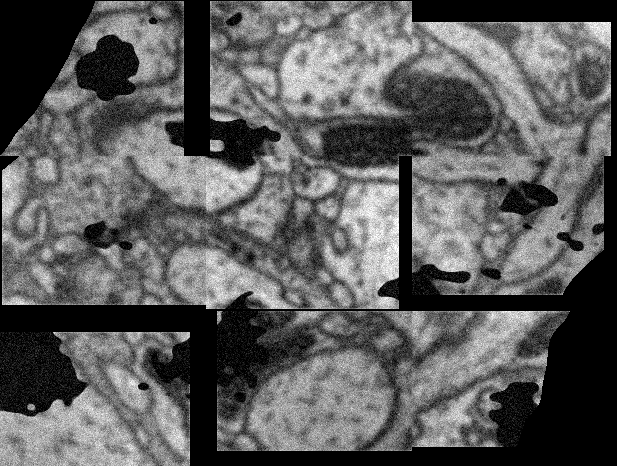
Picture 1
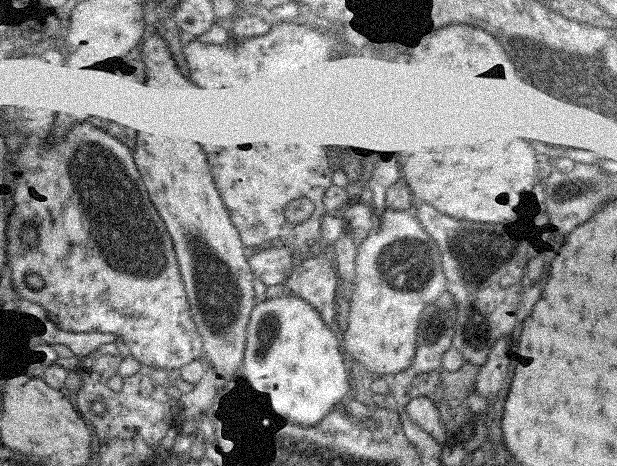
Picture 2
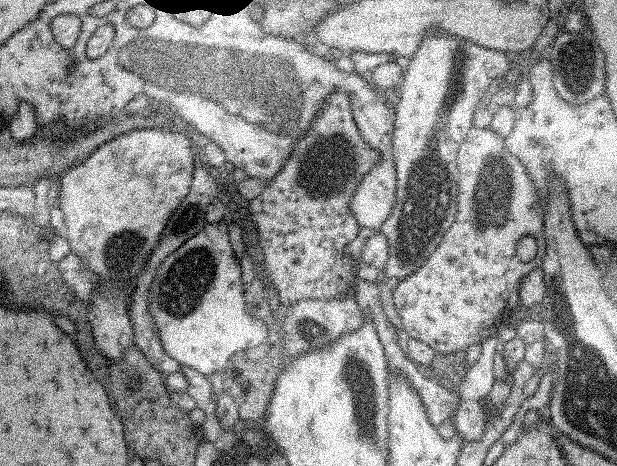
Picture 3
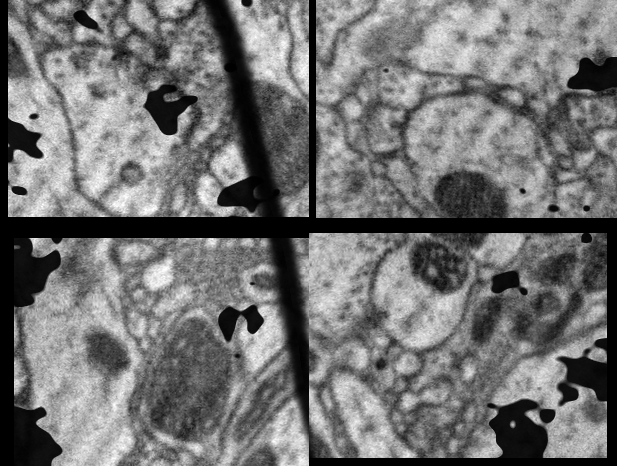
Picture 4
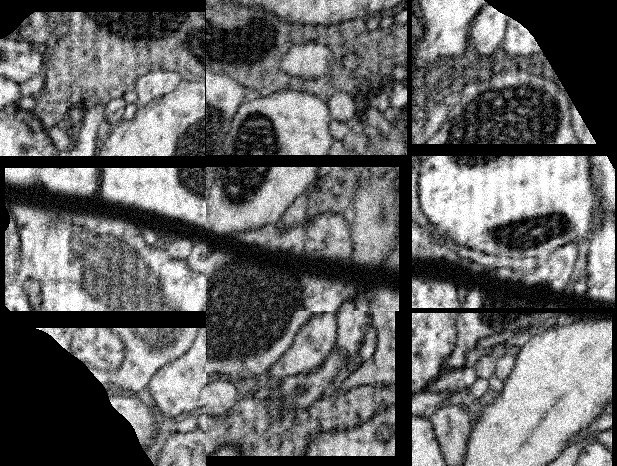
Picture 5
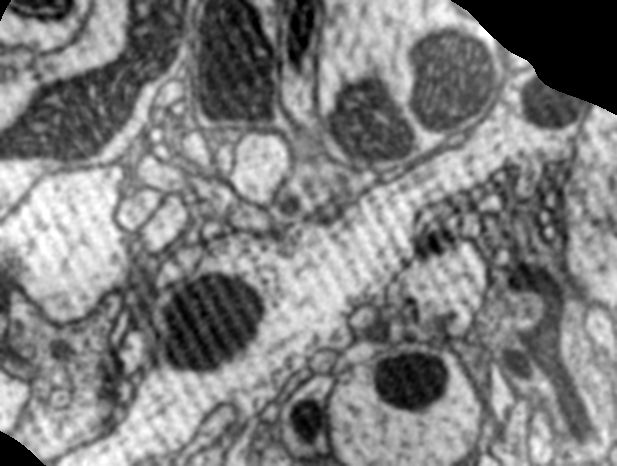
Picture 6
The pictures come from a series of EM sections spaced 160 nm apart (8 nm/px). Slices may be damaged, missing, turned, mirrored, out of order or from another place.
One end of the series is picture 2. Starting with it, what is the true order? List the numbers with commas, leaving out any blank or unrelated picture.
2, 1, 3, 5, 4, 6

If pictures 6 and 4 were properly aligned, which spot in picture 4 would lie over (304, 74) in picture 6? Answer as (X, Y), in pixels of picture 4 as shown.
(258, 410)

